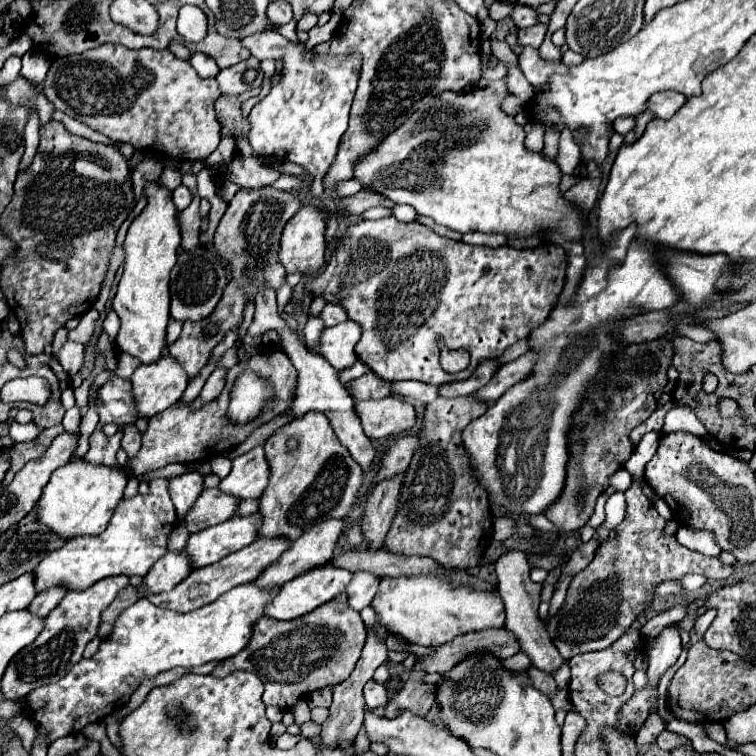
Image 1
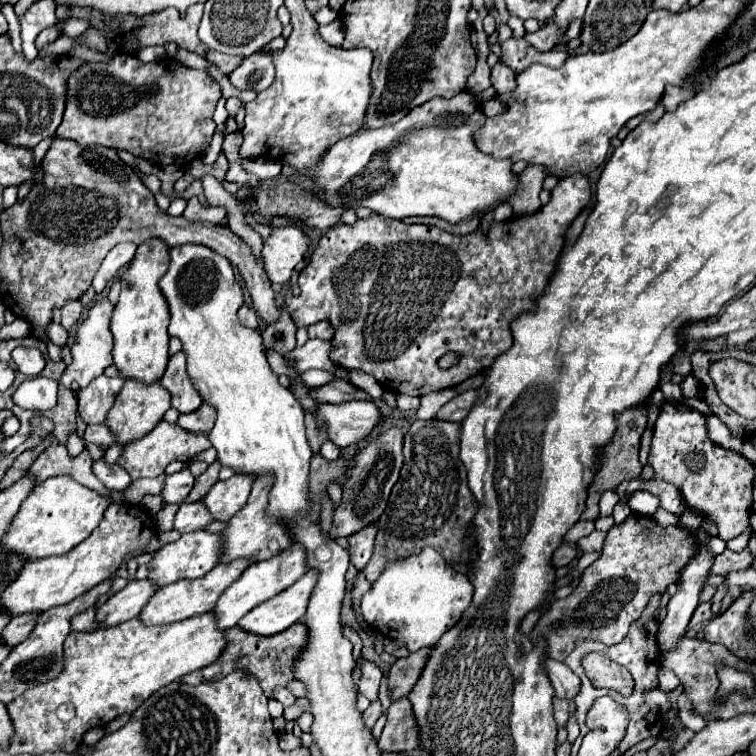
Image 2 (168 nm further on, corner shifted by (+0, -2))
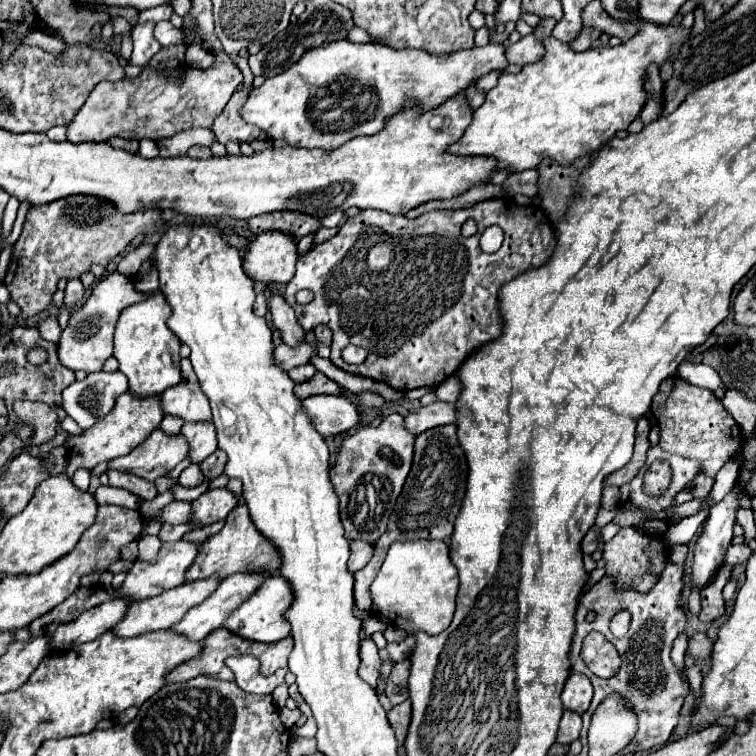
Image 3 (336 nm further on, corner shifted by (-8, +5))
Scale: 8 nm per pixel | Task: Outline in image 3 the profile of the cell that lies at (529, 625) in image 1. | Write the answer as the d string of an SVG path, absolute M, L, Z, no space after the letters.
M571 672L571 676L567 678L567 684L563 688L563 694L561 694L563 708L583 714L583 712L587 712L591 698L593 698L593 686L587 680L587 676Z

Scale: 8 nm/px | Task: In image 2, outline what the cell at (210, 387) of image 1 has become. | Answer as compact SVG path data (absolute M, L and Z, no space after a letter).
M201 403L201 407L197 411L191 411L189 415L179 415L179 425L187 431L209 431L213 427L213 419L215 419L215 411L213 407L209 407L209 403Z

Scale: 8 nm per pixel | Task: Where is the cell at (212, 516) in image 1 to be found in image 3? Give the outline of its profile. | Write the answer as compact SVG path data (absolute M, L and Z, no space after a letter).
M173 500L171 504L167 504L157 514L157 520L167 522L167 524L187 524L189 516L191 516L191 504L189 502L181 502L181 500Z

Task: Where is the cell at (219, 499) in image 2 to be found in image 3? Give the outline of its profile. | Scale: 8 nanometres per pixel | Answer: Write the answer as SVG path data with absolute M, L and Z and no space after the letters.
M211 488L205 494L201 494L195 502L191 502L191 522L199 528L209 526L213 522L225 520L235 506L237 498L227 488Z

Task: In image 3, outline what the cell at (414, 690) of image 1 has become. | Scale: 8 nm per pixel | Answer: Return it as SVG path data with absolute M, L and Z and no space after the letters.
M405 700L403 704L393 706L387 712L387 718L389 718L391 728L395 730L395 738L397 738L399 746L403 746L405 736L407 736L407 728L409 728L409 722L411 722L411 702Z

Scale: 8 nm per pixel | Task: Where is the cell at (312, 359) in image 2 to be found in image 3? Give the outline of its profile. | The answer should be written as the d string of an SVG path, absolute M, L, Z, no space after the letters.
M303 342L297 348L289 348L285 344L279 344L273 350L273 360L277 360L277 364L281 364L281 368L285 368L285 370L291 370L301 364L309 364L309 358L311 358L311 346L307 342Z

